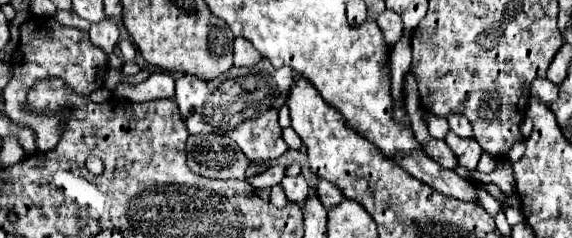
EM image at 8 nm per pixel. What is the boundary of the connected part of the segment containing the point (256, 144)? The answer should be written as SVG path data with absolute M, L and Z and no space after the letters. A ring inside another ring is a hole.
M262 60L254 68L232 68L210 82L182 76L176 80L174 100L190 134L210 134L220 130L238 144L248 160L268 162L288 152L288 144L282 140L282 128L278 126L278 110L286 104L292 84L294 76L290 66L278 70L270 60Z

